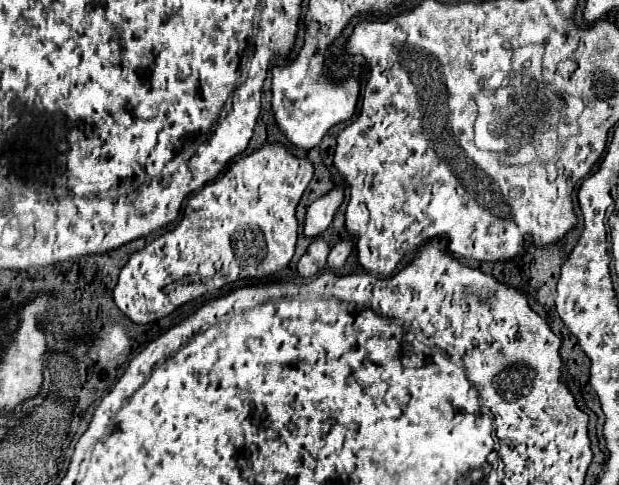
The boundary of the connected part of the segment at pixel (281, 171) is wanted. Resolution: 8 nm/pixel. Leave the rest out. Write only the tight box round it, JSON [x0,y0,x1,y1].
[111,143,313,323]

